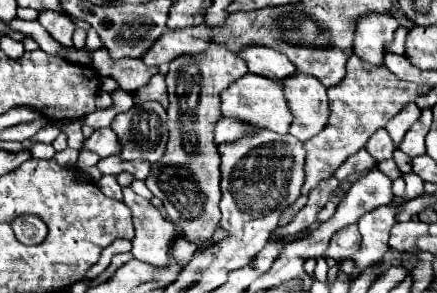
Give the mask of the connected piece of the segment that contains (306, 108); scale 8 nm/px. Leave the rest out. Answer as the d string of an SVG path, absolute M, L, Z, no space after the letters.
M297 73L283 83L283 91L293 115L289 133L299 141L307 141L317 135L329 119L329 99L323 83L319 83L315 77Z

